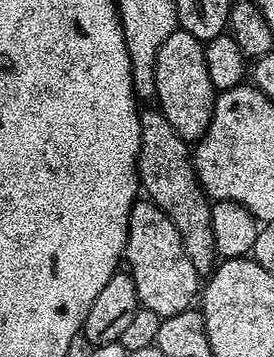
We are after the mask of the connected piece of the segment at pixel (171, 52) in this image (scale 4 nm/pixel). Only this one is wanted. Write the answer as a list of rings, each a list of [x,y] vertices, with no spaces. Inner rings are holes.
[[[180,29],[173,31],[163,45],[157,50],[155,61],[155,85],[157,86],[156,102],[160,111],[171,121],[175,133],[186,141],[196,141],[205,135],[213,116],[215,92],[211,77],[207,77],[205,60],[205,43],[191,37],[191,33]]]

